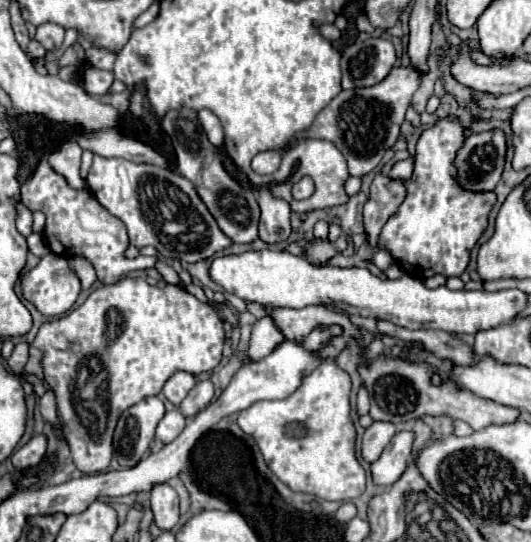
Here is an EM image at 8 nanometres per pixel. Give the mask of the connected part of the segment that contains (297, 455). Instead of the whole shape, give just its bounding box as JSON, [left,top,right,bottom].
[242,358,366,500]

